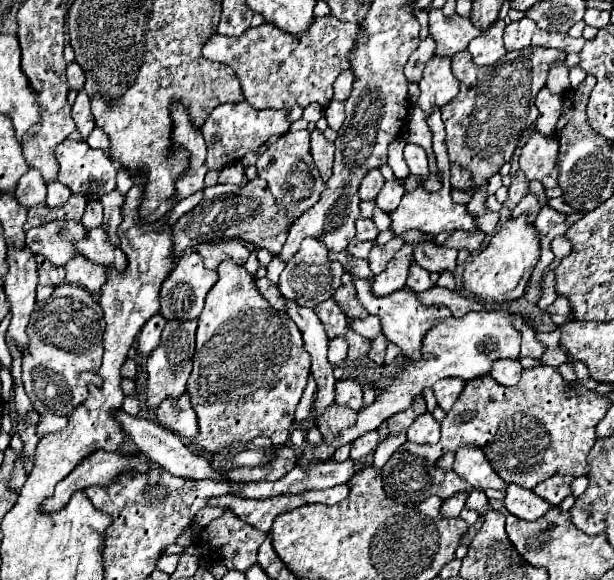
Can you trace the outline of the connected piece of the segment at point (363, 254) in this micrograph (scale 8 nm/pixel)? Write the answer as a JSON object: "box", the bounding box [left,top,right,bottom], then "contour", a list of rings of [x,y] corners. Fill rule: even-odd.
{"box":[346,240,372,258],"contour":[[[352,240],[350,244],[348,244],[348,248],[346,248],[346,252],[350,254],[350,256],[354,256],[354,258],[368,258],[368,252],[370,252],[370,248],[372,248],[372,244],[370,242],[360,242],[360,240]]]}

